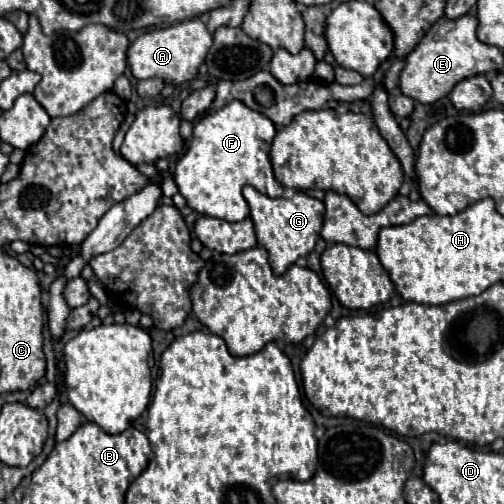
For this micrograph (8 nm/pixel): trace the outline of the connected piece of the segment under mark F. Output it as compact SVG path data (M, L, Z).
M232 101L224 105L224 109L218 109L216 113L198 121L192 131L192 141L186 155L174 167L174 181L178 185L178 191L186 199L186 203L200 215L218 217L224 221L242 221L246 219L246 199L242 197L244 185L252 185L254 189L258 189L268 197L280 197L284 187L276 181L268 157L274 133L276 127L272 125L272 121L268 121L264 113L256 113L254 109L248 109L242 101Z

